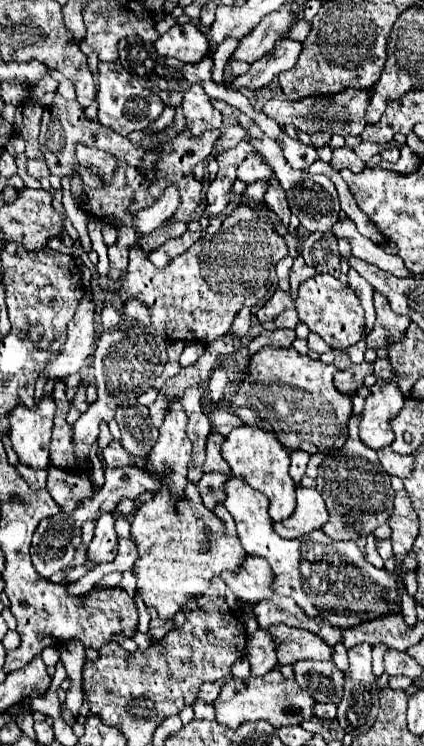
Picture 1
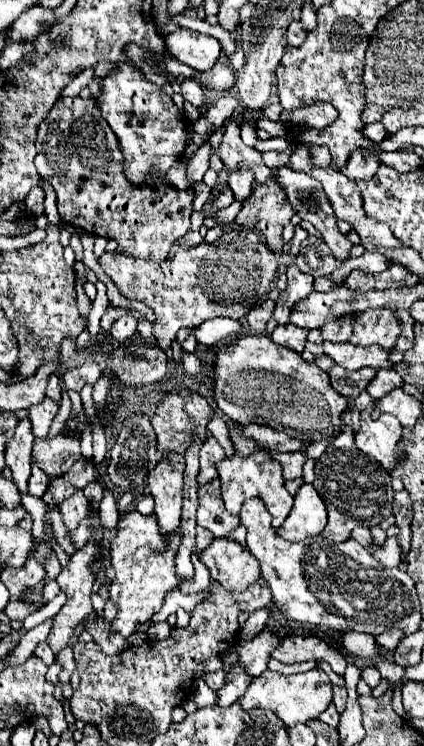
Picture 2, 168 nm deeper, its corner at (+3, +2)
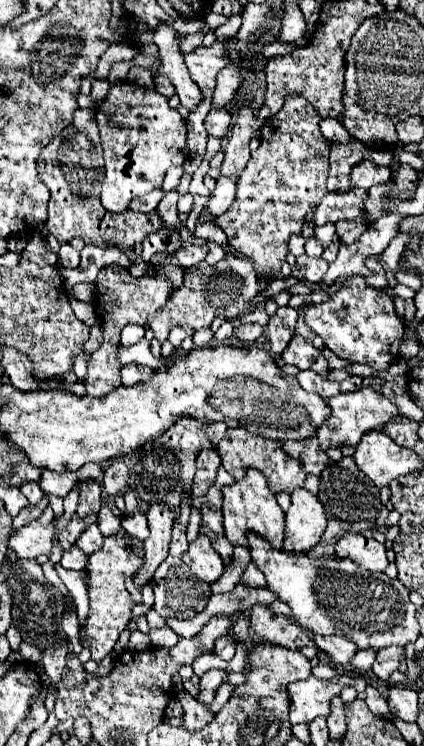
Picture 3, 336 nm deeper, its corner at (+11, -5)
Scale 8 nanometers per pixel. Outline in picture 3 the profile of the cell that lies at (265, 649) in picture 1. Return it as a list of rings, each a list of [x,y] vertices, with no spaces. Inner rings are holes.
[[[180,690],[178,700],[182,702],[182,708],[184,708],[184,726],[186,728],[200,730],[202,726],[206,726],[214,718],[214,712],[210,710],[210,704],[198,702],[196,696],[192,696],[190,692]]]

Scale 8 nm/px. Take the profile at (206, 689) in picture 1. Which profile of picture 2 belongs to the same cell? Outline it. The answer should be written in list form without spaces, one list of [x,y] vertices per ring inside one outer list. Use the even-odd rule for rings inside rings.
[[[206,671],[206,673],[204,673],[204,681],[206,681],[206,685],[208,685],[212,691],[220,689],[220,687],[224,685],[224,679],[226,679],[226,675],[224,675],[222,671],[214,671],[214,673]]]

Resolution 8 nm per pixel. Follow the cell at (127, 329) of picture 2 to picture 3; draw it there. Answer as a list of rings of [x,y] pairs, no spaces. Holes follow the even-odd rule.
[[[140,340],[138,344],[134,346],[118,346],[118,362],[122,366],[130,364],[130,362],[136,362],[136,364],[142,364],[142,366],[150,366],[150,368],[160,368],[162,364],[166,364],[166,360],[156,360],[150,352],[150,342],[148,340]]]

